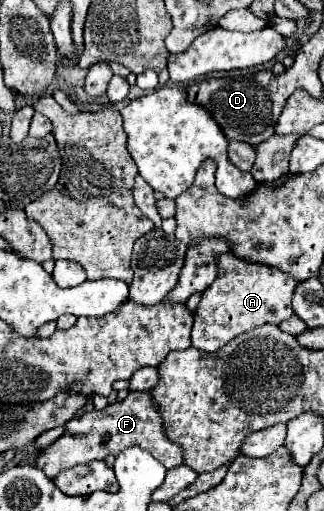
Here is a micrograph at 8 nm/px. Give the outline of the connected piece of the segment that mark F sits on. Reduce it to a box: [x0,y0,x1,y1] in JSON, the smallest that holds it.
[36,391,182,479]

